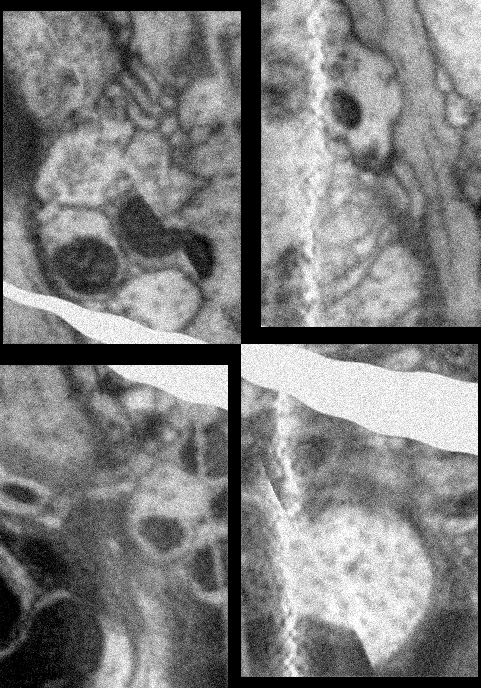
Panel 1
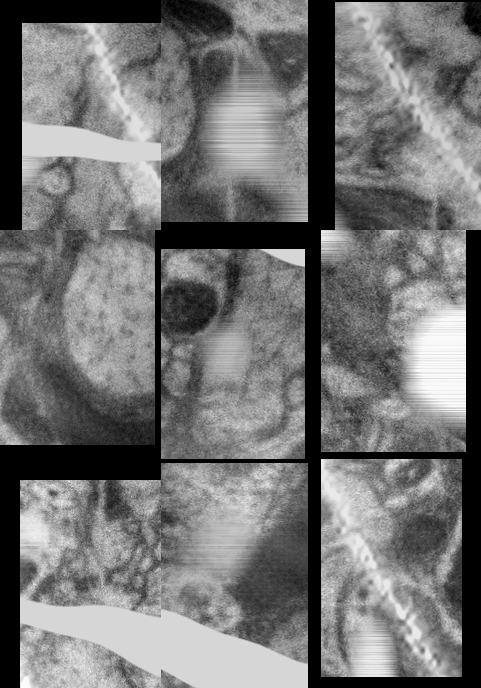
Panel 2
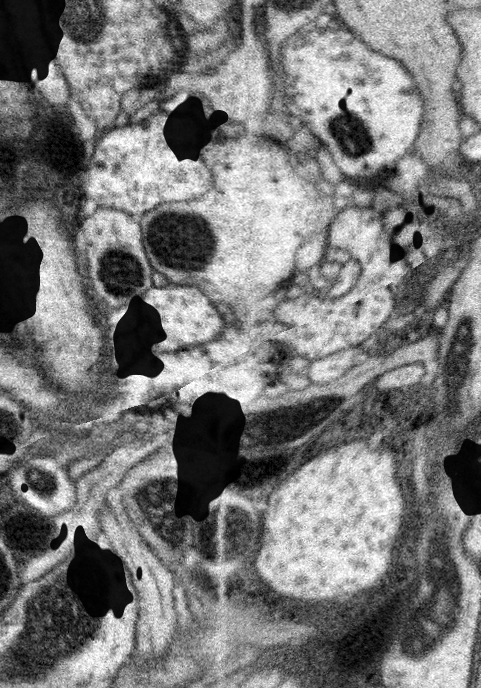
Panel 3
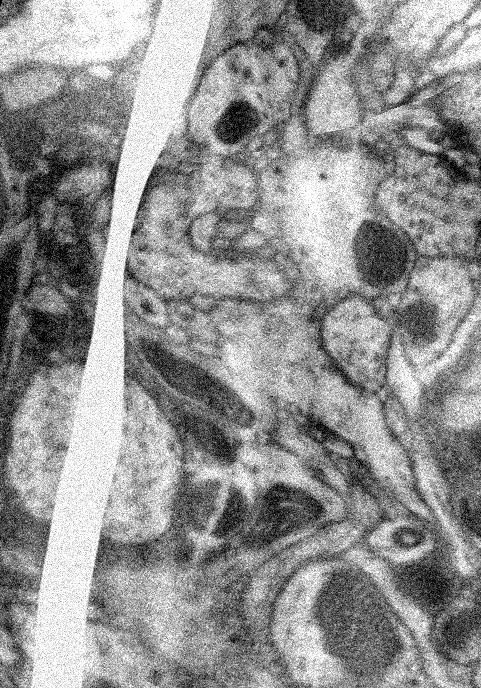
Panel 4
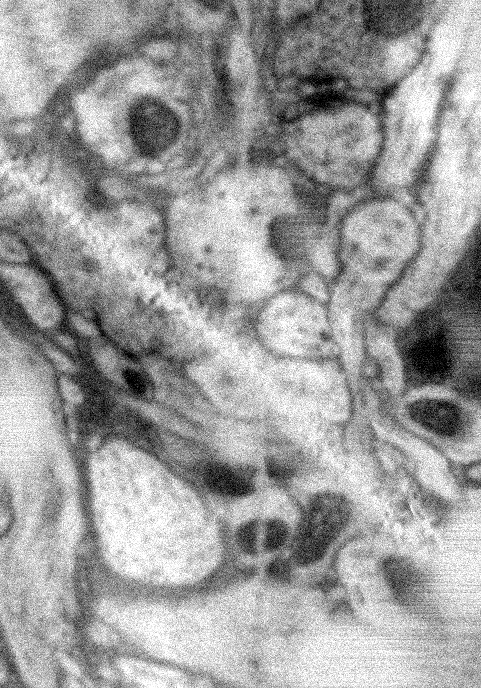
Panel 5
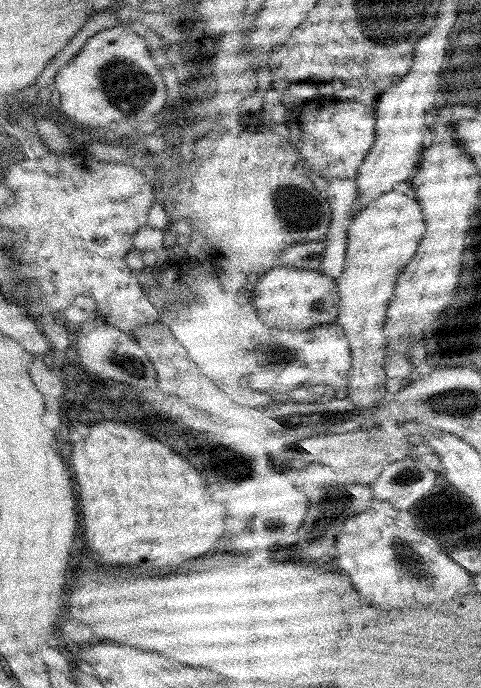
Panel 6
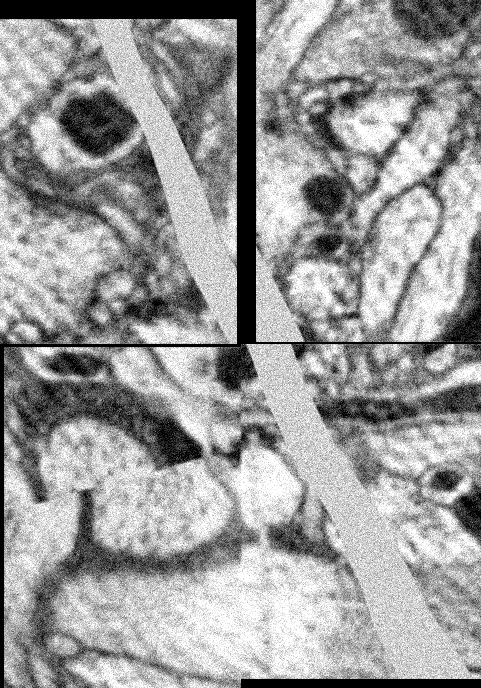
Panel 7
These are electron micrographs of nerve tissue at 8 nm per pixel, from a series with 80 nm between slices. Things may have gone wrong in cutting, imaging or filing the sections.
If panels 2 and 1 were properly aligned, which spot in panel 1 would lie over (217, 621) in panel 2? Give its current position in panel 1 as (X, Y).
(56, 189)

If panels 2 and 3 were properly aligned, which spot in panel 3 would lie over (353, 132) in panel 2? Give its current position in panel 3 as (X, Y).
(297, 353)

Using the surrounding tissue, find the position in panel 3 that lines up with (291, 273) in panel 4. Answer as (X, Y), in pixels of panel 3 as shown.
(276, 295)

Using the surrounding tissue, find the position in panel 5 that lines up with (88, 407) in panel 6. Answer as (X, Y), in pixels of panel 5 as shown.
(99, 415)

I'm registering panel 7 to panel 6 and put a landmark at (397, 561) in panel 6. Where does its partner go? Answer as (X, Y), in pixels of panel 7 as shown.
(425, 533)

